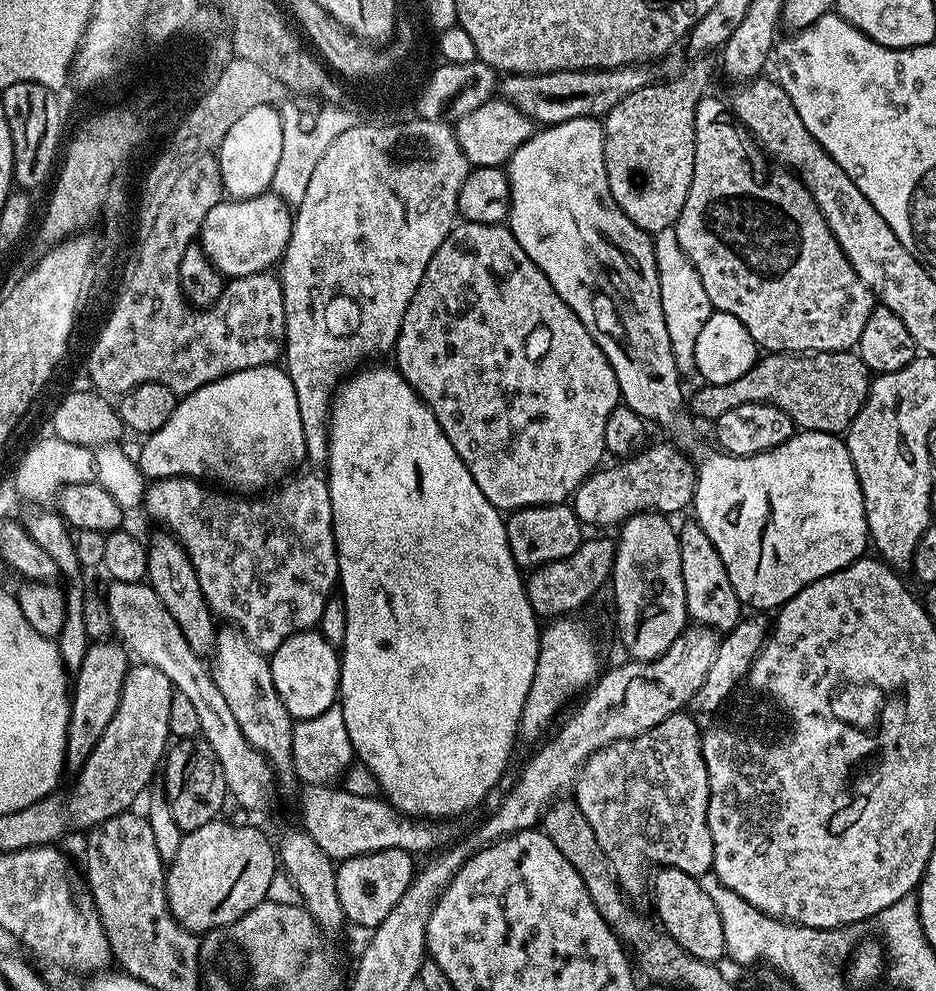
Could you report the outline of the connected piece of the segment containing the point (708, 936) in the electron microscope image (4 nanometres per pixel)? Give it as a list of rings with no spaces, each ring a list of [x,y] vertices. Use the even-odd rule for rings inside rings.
[[[660,868],[656,881],[651,881],[650,892],[656,899],[656,916],[659,927],[667,932],[686,954],[699,960],[720,962],[725,959],[726,938],[722,935],[722,920],[718,918],[718,906],[706,890],[702,890],[699,879],[677,868]],[[660,919],[660,920],[659,920]]]

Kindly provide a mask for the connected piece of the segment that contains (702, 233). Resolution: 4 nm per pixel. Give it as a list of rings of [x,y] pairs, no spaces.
[[[707,94],[696,104],[693,181],[674,225],[678,246],[682,246],[694,270],[698,270],[706,298],[710,298],[715,311],[734,314],[750,330],[757,349],[765,353],[855,349],[862,338],[866,318],[877,307],[876,297],[866,282],[858,278],[803,180],[769,159],[743,124],[732,118],[720,120],[724,112],[726,116],[726,108],[712,96]]]

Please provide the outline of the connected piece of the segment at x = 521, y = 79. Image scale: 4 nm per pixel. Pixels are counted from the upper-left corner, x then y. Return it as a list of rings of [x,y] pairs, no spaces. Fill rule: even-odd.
[[[627,64],[621,68],[508,74],[499,81],[498,92],[540,126],[570,122],[574,118],[603,118],[616,103],[650,83],[646,69],[644,64]]]

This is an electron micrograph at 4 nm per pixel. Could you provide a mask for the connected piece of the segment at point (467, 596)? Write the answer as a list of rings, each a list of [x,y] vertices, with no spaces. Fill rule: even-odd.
[[[376,366],[365,367],[359,374],[353,374],[341,383],[332,402],[328,429],[326,479],[340,571],[338,592],[344,597],[346,606],[346,638],[340,658],[338,703],[342,718],[346,718],[346,730],[350,734],[355,759],[368,767],[369,774],[384,791],[382,796],[387,803],[397,812],[413,818],[460,816],[478,807],[508,768],[512,747],[518,744],[526,694],[530,694],[530,682],[534,682],[534,666],[538,666],[542,628],[526,598],[522,569],[510,554],[506,520],[501,509],[495,508],[486,494],[478,490],[478,482],[474,482],[470,470],[466,470],[466,462],[458,458],[458,450],[450,446],[450,438],[446,438],[442,426],[438,426],[438,418],[434,418],[428,403],[408,385],[402,374],[392,366],[372,367]]]

